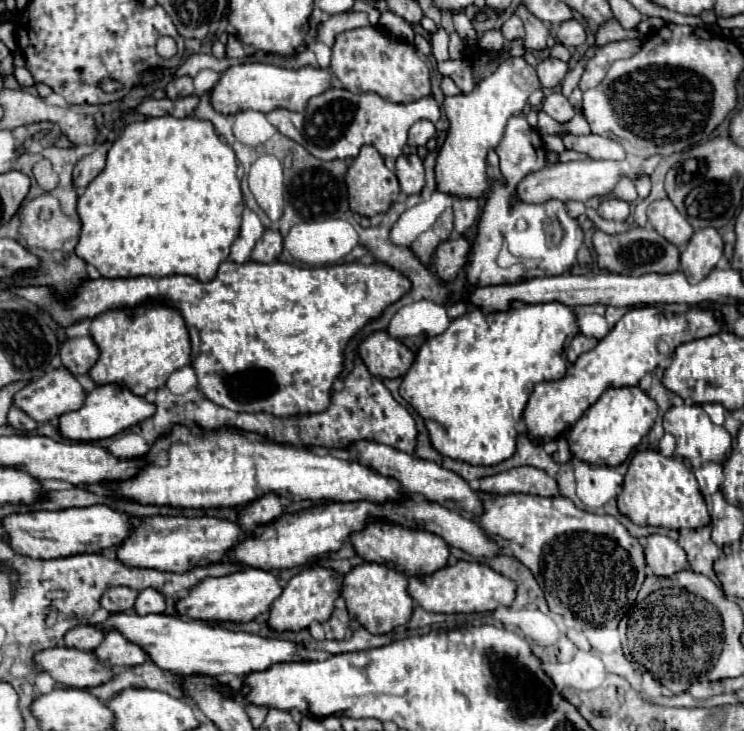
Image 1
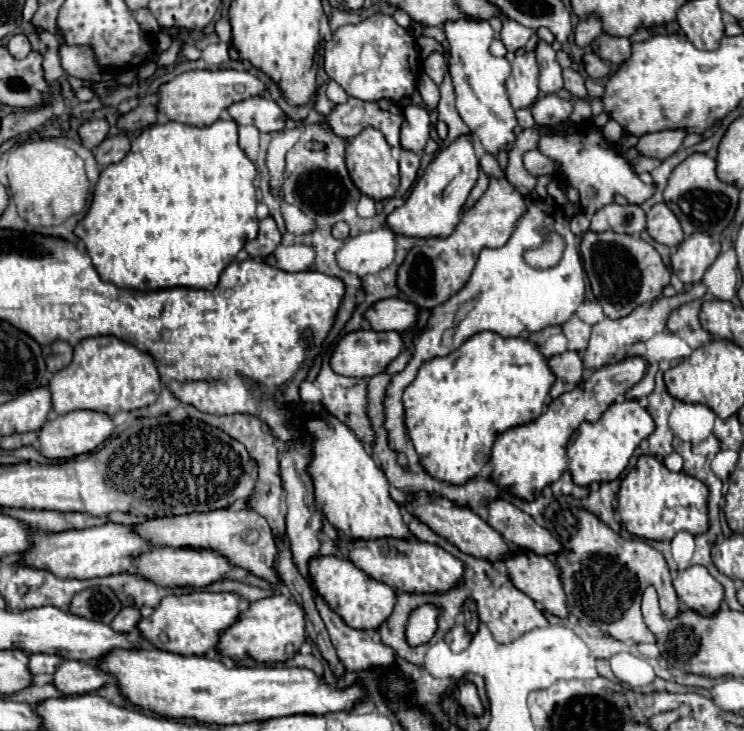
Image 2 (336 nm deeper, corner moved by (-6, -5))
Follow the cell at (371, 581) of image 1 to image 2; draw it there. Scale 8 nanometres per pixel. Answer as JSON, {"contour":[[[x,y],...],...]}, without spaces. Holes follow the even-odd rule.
{"contour":[[[316,556],[312,558],[312,562],[308,562],[308,572],[312,574],[312,590],[316,590],[324,598],[324,602],[352,628],[378,628],[388,618],[388,614],[392,614],[392,606],[396,604],[396,592],[384,582],[378,582],[364,574],[352,562],[338,556]]]}

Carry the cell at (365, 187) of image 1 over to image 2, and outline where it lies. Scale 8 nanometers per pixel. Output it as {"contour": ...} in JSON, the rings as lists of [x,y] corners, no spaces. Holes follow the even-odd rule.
{"contour":[[[368,126],[364,128],[356,138],[348,140],[346,144],[346,166],[350,172],[350,178],[358,186],[358,190],[366,196],[372,196],[374,200],[384,200],[396,194],[398,190],[398,160],[394,158],[392,148],[388,146],[386,138],[380,134],[380,130]]]}

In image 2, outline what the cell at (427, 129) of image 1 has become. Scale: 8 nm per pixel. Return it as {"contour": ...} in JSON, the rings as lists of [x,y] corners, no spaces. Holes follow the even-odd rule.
{"contour":[[[410,104],[408,108],[404,108],[404,122],[400,126],[400,148],[422,154],[428,140],[430,116],[424,108]]]}

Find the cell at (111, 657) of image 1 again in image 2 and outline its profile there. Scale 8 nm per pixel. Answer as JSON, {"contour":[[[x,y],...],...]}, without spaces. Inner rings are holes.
{"contour":[[[64,660],[60,664],[60,670],[54,674],[52,684],[64,696],[76,696],[76,694],[86,694],[86,692],[102,688],[108,678],[110,676],[94,664],[78,662],[78,660]]]}

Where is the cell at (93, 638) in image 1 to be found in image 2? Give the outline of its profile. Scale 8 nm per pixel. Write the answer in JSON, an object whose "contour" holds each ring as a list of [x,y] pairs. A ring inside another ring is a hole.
{"contour":[[[32,654],[28,670],[32,670],[32,674],[54,674],[60,662],[62,658],[56,654]]]}

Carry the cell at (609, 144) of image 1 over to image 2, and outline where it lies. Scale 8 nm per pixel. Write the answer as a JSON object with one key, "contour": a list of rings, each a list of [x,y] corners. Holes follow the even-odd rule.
{"contour":[[[662,130],[656,134],[646,134],[638,142],[638,150],[644,156],[652,156],[658,160],[670,158],[684,142],[686,130]]]}

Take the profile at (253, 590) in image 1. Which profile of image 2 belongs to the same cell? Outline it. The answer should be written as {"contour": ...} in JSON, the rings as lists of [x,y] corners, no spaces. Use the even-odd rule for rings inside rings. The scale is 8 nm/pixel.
{"contour":[[[190,592],[182,596],[166,596],[152,612],[152,616],[138,622],[138,632],[148,638],[148,644],[168,650],[172,654],[196,654],[202,656],[206,650],[214,648],[218,634],[230,628],[238,620],[240,596],[232,592]]]}

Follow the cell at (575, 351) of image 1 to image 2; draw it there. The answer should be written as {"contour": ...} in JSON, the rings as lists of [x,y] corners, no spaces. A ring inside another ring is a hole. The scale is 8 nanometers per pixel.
{"contour":[[[564,352],[564,354],[552,356],[548,360],[548,366],[556,374],[556,378],[564,380],[568,388],[576,388],[582,380],[584,366],[582,366],[582,358],[578,356],[578,352]]]}

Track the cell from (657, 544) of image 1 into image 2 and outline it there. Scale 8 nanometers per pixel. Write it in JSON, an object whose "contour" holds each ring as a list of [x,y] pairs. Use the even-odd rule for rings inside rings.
{"contour":[[[690,566],[680,570],[674,578],[674,588],[680,602],[698,614],[716,614],[724,602],[724,588],[716,582],[704,566]]]}

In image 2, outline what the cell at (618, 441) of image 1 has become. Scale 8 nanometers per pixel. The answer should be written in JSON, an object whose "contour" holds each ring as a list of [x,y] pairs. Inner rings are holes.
{"contour":[[[624,400],[612,404],[596,422],[584,422],[576,434],[574,444],[568,444],[568,470],[578,486],[590,486],[592,482],[616,480],[628,466],[630,456],[638,444],[654,430],[654,420],[636,400]]]}

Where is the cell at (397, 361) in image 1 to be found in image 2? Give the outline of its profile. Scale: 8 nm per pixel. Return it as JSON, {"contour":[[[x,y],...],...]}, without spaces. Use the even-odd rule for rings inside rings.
{"contour":[[[356,330],[356,332],[348,332],[338,346],[334,348],[332,356],[330,356],[330,366],[336,374],[342,376],[354,376],[354,378],[370,378],[376,376],[380,372],[384,372],[384,368],[402,352],[404,342],[400,338],[398,332],[374,332],[374,330]]]}

